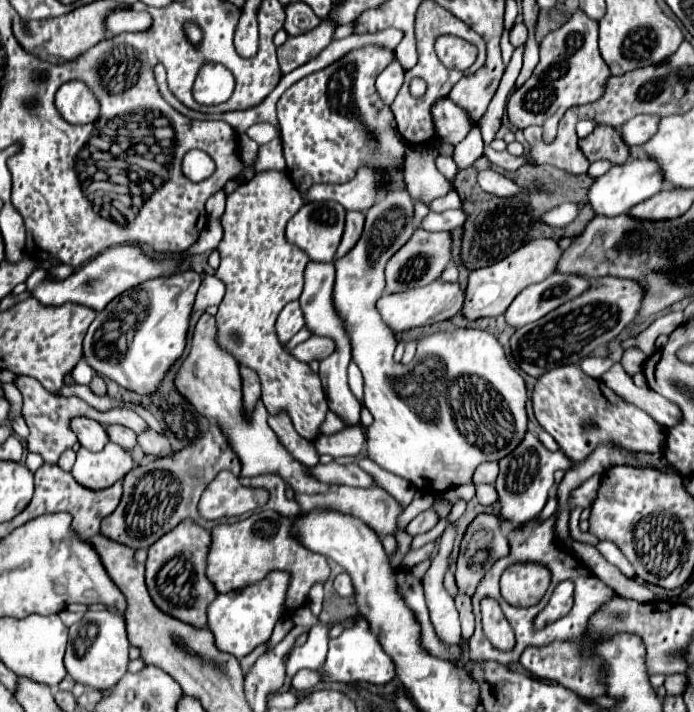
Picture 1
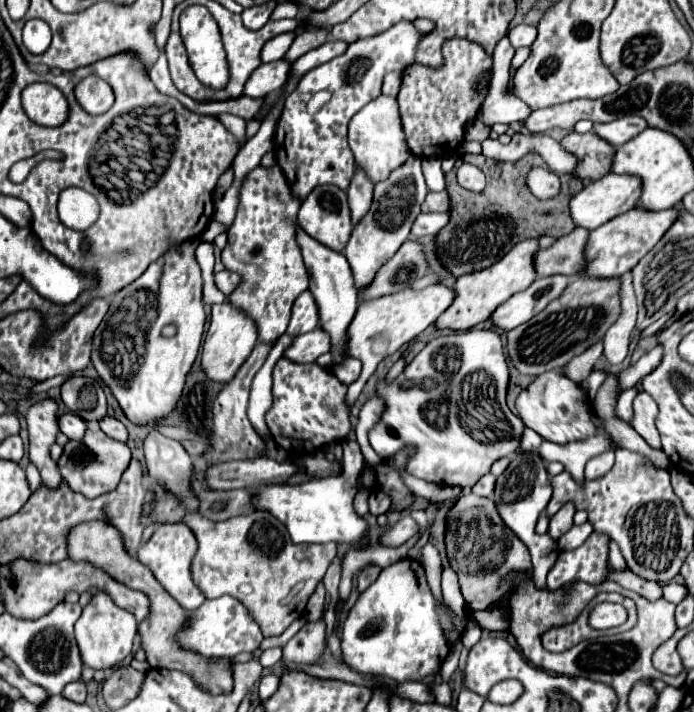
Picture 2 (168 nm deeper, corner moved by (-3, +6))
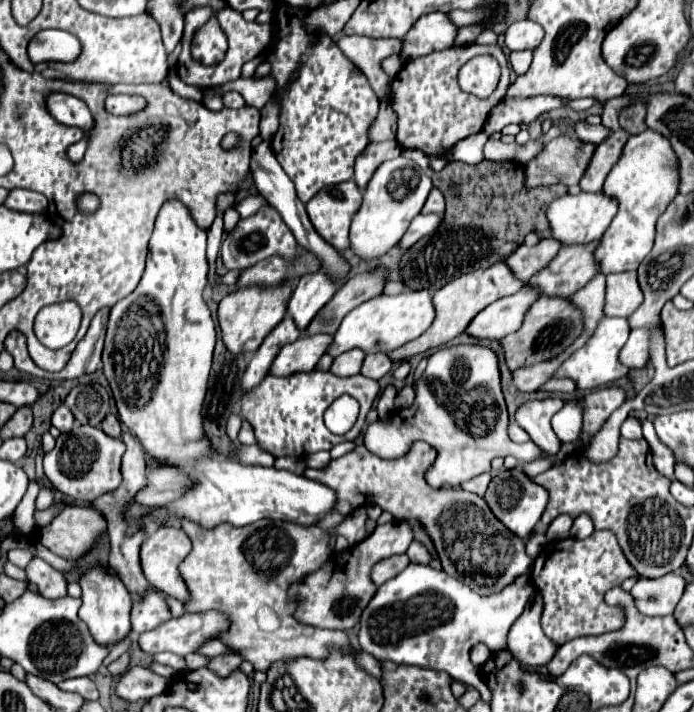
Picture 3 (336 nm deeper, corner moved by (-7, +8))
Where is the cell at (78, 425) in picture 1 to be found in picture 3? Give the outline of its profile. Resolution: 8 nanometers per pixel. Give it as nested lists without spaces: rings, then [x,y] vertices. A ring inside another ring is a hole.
[[[61,405],[61,407],[55,409],[55,413],[53,413],[53,425],[55,425],[61,433],[71,431],[71,427],[73,427],[73,413],[71,413],[65,405]]]

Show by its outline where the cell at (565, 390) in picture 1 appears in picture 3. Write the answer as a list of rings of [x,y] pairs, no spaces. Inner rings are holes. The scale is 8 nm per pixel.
[[[543,399],[543,401],[527,401],[515,413],[515,421],[521,429],[525,429],[531,441],[545,451],[547,455],[559,453],[559,439],[551,429],[551,417],[564,405],[561,399]]]

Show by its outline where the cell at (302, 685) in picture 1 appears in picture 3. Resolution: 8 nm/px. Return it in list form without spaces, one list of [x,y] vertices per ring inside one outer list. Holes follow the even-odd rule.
[[[391,521],[379,525],[373,531],[373,535],[369,535],[361,543],[345,551],[333,551],[331,557],[325,561],[325,565],[321,565],[321,569],[305,575],[301,581],[289,587],[287,595],[297,603],[293,613],[295,619],[303,625],[321,627],[321,629],[339,629],[339,631],[353,629],[359,623],[365,605],[369,605],[373,593],[377,591],[377,585],[371,581],[373,565],[387,557],[405,553],[411,541],[413,541],[413,531],[409,529],[407,521]]]

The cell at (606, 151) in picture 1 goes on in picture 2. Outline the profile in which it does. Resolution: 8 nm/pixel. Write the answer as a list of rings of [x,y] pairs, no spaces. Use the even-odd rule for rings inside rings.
[[[573,131],[573,133],[563,137],[561,145],[567,151],[573,151],[577,155],[579,163],[577,163],[577,169],[573,173],[579,175],[581,179],[591,177],[595,181],[611,171],[615,147],[611,143],[605,143],[605,139],[593,135],[593,131],[583,133],[583,135]]]

